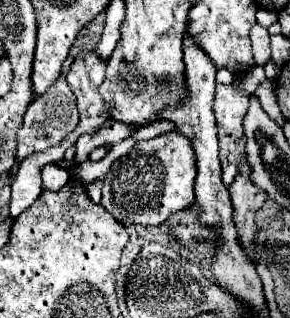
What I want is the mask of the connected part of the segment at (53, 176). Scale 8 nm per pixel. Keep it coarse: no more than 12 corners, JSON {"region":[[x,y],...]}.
{"region":[[56,164],[42,168],[42,190],[60,190],[69,173]]}

